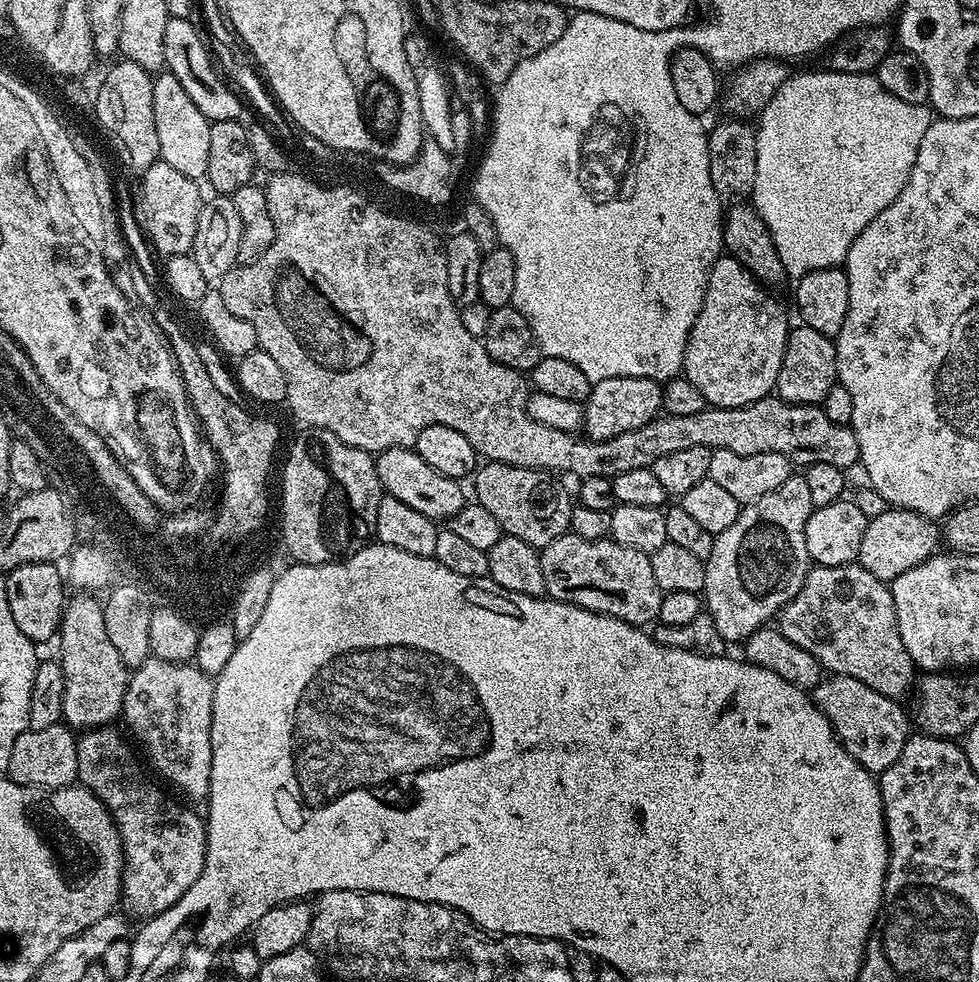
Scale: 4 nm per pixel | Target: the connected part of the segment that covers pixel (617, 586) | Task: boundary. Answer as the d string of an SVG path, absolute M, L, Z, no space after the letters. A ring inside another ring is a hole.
M569 530L565 536L554 538L554 542L539 549L539 554L542 578L546 578L546 593L551 599L637 626L648 626L651 620L659 617L664 593L654 578L649 553L622 546L611 538L578 538Z

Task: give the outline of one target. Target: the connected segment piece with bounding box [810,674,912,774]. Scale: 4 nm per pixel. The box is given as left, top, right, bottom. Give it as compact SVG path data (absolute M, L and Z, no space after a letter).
M835 674L821 679L817 688L811 689L810 695L822 714L826 714L826 718L832 723L841 746L866 771L879 774L898 762L898 755L902 754L912 730L909 713L907 716L901 703L890 696L878 694L878 690L866 686L866 682L858 678Z

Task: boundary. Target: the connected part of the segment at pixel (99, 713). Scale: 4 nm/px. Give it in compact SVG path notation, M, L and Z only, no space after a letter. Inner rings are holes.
M76 594L64 605L64 617L60 620L58 659L66 678L66 690L62 698L63 723L73 730L103 728L124 711L124 695L130 670L118 658L109 636L106 635L106 618L101 601L92 594Z

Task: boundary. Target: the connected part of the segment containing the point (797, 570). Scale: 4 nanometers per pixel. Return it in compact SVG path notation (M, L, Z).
M789 474L786 482L782 482L782 486L778 486L778 490L774 490L770 494L766 494L762 498L745 504L741 507L738 518L734 518L731 526L726 526L726 530L715 533L712 549L710 550L710 558L704 561L704 569L706 570L706 582L702 593L702 604L706 609L707 615L714 618L714 626L718 626L718 634L722 634L725 642L743 642L747 640L750 634L754 634L754 630L771 625L773 621L779 617L781 610L791 602L798 594L798 590L804 585L804 579L808 577L808 569L812 564L810 554L806 550L806 522L810 518L813 506L810 502L810 489L806 487L803 475Z

